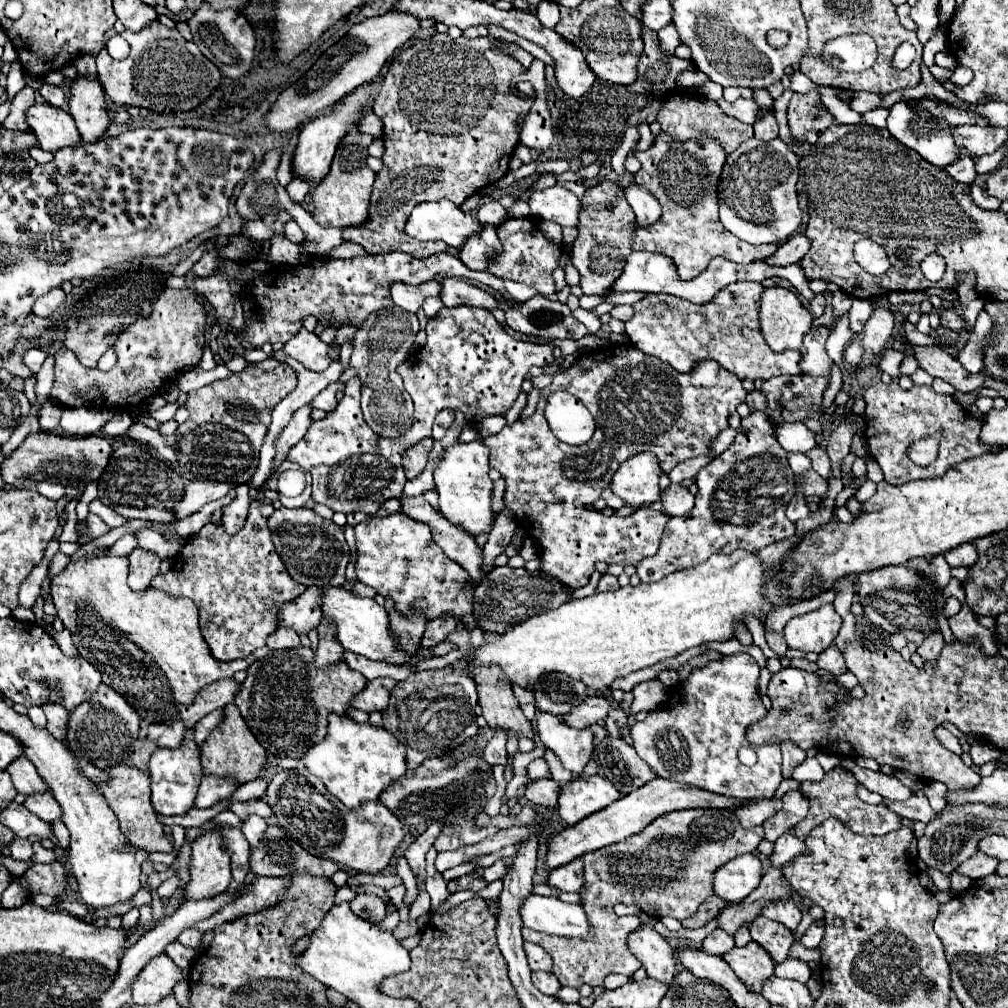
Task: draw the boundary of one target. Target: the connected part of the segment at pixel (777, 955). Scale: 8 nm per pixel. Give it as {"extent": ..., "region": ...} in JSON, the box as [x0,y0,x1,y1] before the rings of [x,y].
{"extent":[749,916,793,962],"region":[[[759,916],[753,926],[749,926],[751,938],[761,944],[775,962],[783,962],[789,956],[789,948],[793,944],[793,932],[779,922],[773,922],[765,916]]]}

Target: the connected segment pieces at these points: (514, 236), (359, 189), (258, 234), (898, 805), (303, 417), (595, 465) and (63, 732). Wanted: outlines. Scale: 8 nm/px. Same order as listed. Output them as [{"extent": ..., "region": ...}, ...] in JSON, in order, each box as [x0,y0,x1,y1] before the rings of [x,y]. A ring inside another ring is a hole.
[{"extent":[489,218,561,296],"region":[[[509,218],[501,226],[497,226],[499,240],[503,244],[503,252],[489,262],[489,272],[499,278],[509,278],[521,284],[527,284],[535,288],[541,296],[553,296],[555,294],[555,280],[553,280],[553,270],[559,266],[559,256],[561,256],[561,226],[555,222],[541,222],[541,218]]]},{"extent":[313,130,379,228],"region":[[[351,130],[341,142],[335,152],[333,164],[329,174],[313,188],[313,218],[323,228],[351,228],[351,226],[363,226],[369,220],[369,198],[371,188],[375,182],[375,172],[367,168],[367,148],[373,140],[379,140],[375,136],[363,134],[359,130]]]},{"extent":[243,220,283,242],"region":[[[257,220],[257,222],[247,222],[247,224],[243,226],[243,234],[245,234],[247,238],[253,238],[255,242],[265,242],[265,240],[269,240],[275,232],[283,234],[283,224],[281,224],[279,220],[271,222],[269,226],[267,226],[263,220]]]},{"extent":[885,790,939,822],"region":[[[923,790],[913,792],[913,796],[907,802],[893,802],[893,800],[885,800],[887,808],[891,808],[895,814],[909,818],[909,820],[921,820],[921,822],[931,822],[933,818],[937,818],[939,814],[929,806],[927,796],[923,794]]]},{"extent":[275,404,313,468],"region":[[[309,404],[303,406],[303,408],[299,408],[299,410],[293,414],[291,422],[287,424],[287,428],[281,432],[281,436],[279,436],[279,440],[277,440],[277,462],[275,462],[275,468],[285,460],[287,450],[289,450],[291,446],[295,446],[295,444],[305,436],[307,428],[309,428],[309,424],[311,424],[311,412],[313,412],[313,406],[309,406]]]},{"extent":[483,346,747,590],"region":[[[609,346],[605,350],[593,350],[591,354],[581,356],[569,370],[555,374],[551,386],[541,390],[537,410],[531,418],[517,420],[511,426],[505,426],[499,434],[487,436],[483,440],[491,450],[491,468],[501,472],[501,478],[507,484],[505,506],[515,514],[517,524],[543,548],[541,570],[561,580],[567,588],[575,590],[589,582],[597,562],[635,566],[637,562],[641,562],[641,558],[653,556],[659,548],[663,528],[669,520],[667,514],[643,506],[626,517],[601,516],[601,512],[593,510],[591,504],[601,498],[603,490],[607,488],[607,482],[611,482],[619,464],[635,456],[637,452],[653,450],[653,454],[657,454],[657,458],[661,460],[663,472],[669,472],[673,466],[687,458],[709,454],[711,442],[725,428],[729,428],[729,416],[741,402],[745,402],[745,396],[747,392],[743,390],[741,380],[729,370],[717,366],[717,362],[713,360],[699,362],[693,372],[681,374],[671,366],[665,366],[665,362],[661,362],[659,358],[641,354],[641,350],[637,350],[635,346]],[[557,390],[571,392],[585,404],[595,418],[597,428],[587,444],[569,446],[553,436],[543,412],[549,394]]]},{"extent":[43,704,69,742],"region":[[[59,704],[43,706],[43,710],[45,710],[45,716],[47,716],[47,730],[59,742],[65,742],[65,738],[67,738],[67,724],[69,724],[69,712],[63,706],[59,706]]]}]

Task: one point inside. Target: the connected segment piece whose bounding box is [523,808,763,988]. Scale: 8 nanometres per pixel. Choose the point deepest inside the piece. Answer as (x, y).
(667, 870)

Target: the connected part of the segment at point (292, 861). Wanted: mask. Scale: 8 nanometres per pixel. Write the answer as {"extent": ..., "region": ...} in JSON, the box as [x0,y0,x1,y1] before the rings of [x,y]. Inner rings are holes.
{"extent":[251,826,339,878],"region":[[[269,826],[265,830],[261,844],[257,848],[253,848],[253,856],[251,856],[251,872],[255,872],[257,876],[289,876],[295,872],[305,872],[305,874],[313,874],[313,876],[331,878],[337,870],[339,870],[339,866],[333,860],[317,858],[317,856],[309,854],[295,840],[287,838],[287,834],[279,826]]]}

